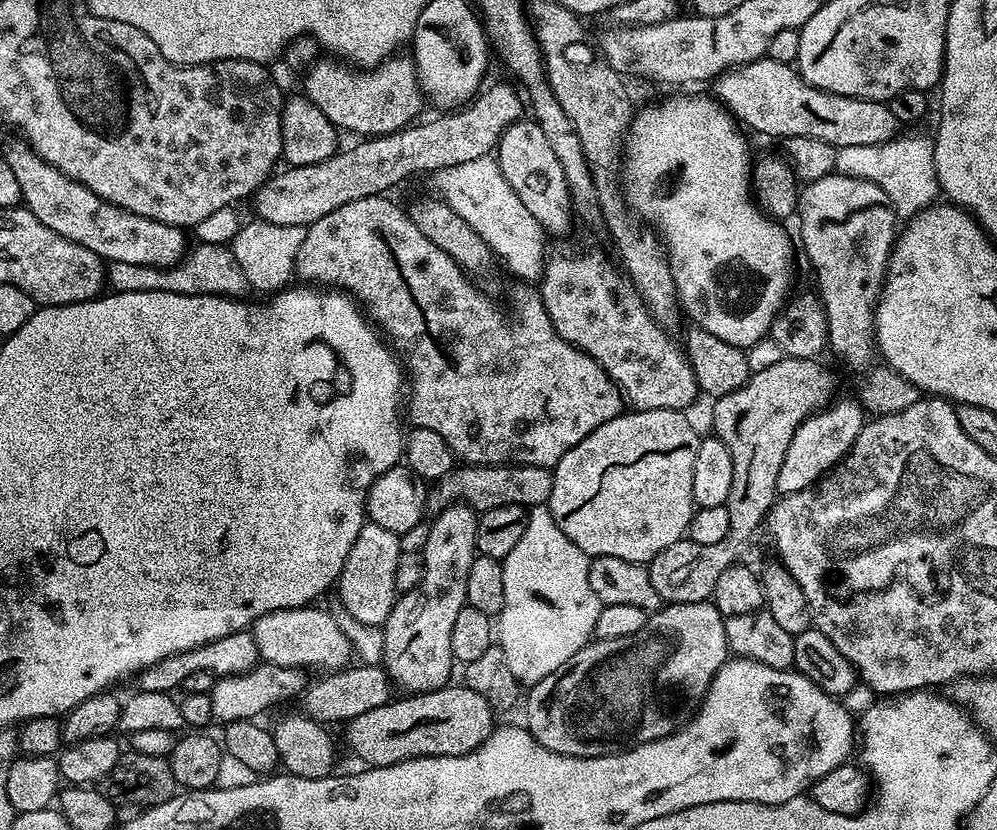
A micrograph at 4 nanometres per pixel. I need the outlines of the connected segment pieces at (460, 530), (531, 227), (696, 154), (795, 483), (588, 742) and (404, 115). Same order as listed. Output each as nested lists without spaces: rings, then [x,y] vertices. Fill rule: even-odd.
[[[452,503],[447,508],[431,517],[432,525],[427,525],[425,542],[422,549],[424,569],[422,582],[414,586],[414,590],[403,593],[396,605],[390,610],[388,620],[382,625],[384,634],[384,659],[382,667],[388,674],[389,681],[396,684],[408,694],[433,692],[449,683],[448,675],[454,669],[452,651],[450,650],[450,630],[454,628],[454,618],[458,618],[458,610],[466,606],[466,574],[470,574],[470,566],[478,555],[476,550],[476,518],[477,513],[467,504]]]
[[[491,155],[474,158],[474,162],[462,162],[459,166],[446,166],[434,173],[436,180],[435,195],[445,200],[458,214],[458,218],[466,221],[490,246],[493,257],[498,258],[513,272],[520,282],[532,282],[544,271],[544,239],[546,233],[539,222],[526,210],[526,205],[510,190],[510,182],[502,178],[502,170]]]
[[[711,95],[708,96],[668,96],[657,104],[646,105],[641,112],[639,109],[633,115],[624,139],[624,167],[626,166],[624,196],[631,211],[641,221],[647,223],[662,241],[668,269],[676,287],[676,298],[680,301],[683,315],[687,319],[689,316],[688,320],[693,325],[709,331],[722,341],[747,350],[769,335],[772,320],[786,303],[786,297],[789,295],[788,279],[792,276],[792,240],[788,237],[788,232],[784,229],[785,225],[781,221],[760,211],[750,191],[750,159],[748,160],[748,144],[743,136],[745,133],[738,127],[737,121],[727,108],[719,100]]]
[[[838,400],[831,406],[821,408],[819,412],[813,412],[794,430],[794,436],[790,438],[790,444],[782,458],[782,466],[778,470],[777,493],[797,492],[816,483],[825,472],[839,463],[864,429],[866,413],[859,403],[852,401],[851,404],[848,400]]]
[[[708,600],[665,603],[649,615],[642,630],[629,636],[593,639],[578,654],[570,654],[554,674],[546,674],[527,689],[523,727],[546,750],[567,756],[605,756],[669,736],[700,707],[714,674],[729,659],[724,622],[725,617]]]
[[[393,54],[375,68],[359,69],[336,58],[320,58],[303,73],[303,95],[307,96],[338,130],[357,132],[357,137],[389,136],[417,119],[426,101],[416,80],[411,55]]]

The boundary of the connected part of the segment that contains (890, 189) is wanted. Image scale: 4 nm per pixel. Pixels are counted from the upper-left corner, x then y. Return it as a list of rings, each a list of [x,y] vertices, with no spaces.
[[[901,134],[881,144],[870,146],[872,149],[872,178],[886,194],[896,210],[897,217],[911,218],[922,208],[937,199],[940,184],[936,181],[932,140],[924,136],[907,136]]]

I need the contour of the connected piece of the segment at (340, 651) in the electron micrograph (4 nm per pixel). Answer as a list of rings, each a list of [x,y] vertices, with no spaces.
[[[315,605],[287,608],[286,610],[271,611],[268,614],[257,617],[250,626],[255,645],[258,646],[260,660],[265,663],[278,665],[280,668],[307,669],[310,666],[317,672],[339,671],[347,667],[354,654],[354,649],[349,642],[348,636],[336,622],[335,615],[329,614],[316,608]]]

